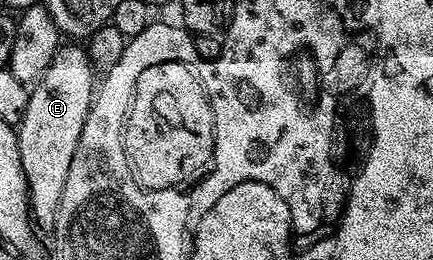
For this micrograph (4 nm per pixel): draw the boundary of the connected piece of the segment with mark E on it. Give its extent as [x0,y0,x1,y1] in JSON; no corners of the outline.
[17,46,97,229]

